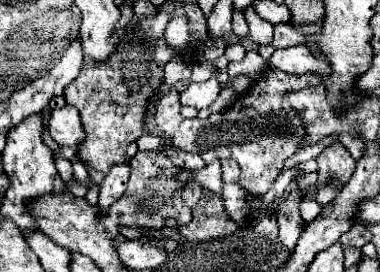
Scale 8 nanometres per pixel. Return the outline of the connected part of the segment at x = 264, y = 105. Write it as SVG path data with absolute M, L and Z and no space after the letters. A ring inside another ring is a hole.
M267 69L267 73L251 85L253 99L239 99L225 113L213 113L207 119L185 119L180 113L180 94L177 89L165 93L153 111L153 121L159 133L173 141L175 147L181 151L197 153L205 159L205 163L213 159L233 157L241 167L241 181L239 185L253 197L265 195L267 189L273 185L283 161L291 157L299 141L303 137L301 119L297 119L295 111L289 109L289 103L281 99L285 91L297 91L307 85L317 85L321 81L319 75L289 75L277 69Z

